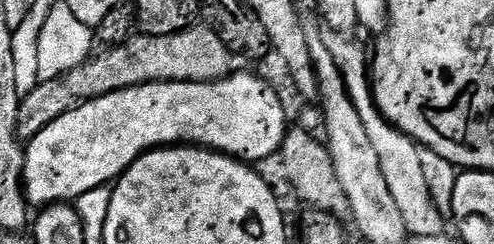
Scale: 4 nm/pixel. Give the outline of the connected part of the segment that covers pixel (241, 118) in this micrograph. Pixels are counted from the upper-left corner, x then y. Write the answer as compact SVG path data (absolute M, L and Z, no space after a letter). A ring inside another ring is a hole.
M232 72L230 77L223 77L219 81L154 81L153 83L145 83L137 87L129 87L121 91L113 91L109 95L101 95L92 101L84 101L78 105L73 111L67 111L65 115L61 115L49 123L49 127L45 127L36 135L26 142L26 167L23 169L23 191L27 194L28 206L48 207L50 205L58 205L60 203L75 203L81 195L85 195L85 191L93 191L110 186L118 181L119 176L124 173L127 168L135 162L142 153L149 153L153 149L162 149L164 147L174 147L177 145L193 145L204 149L214 149L217 153L225 153L228 157L235 157L238 161L244 163L259 163L255 161L263 161L266 157L271 157L280 152L283 141L289 130L287 123L287 113L283 110L283 101L262 81L259 77L254 77L251 73Z

